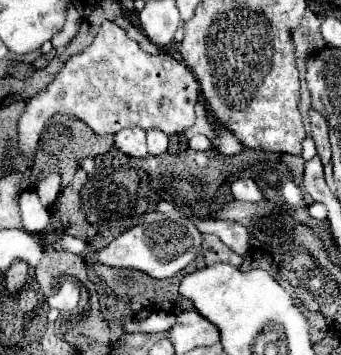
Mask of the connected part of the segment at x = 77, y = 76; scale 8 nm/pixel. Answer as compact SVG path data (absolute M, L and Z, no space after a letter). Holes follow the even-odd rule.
M104 22L100 26L94 42L84 52L72 56L44 92L40 92L38 96L28 100L28 106L18 120L18 134L20 134L18 146L20 146L20 152L24 152L24 156L28 156L28 158L34 156L40 132L42 132L46 120L56 112L70 114L70 116L84 120L96 134L116 134L128 126L140 126L144 130L160 128L168 136L180 134L194 124L194 106L198 102L198 94L200 94L200 82L196 80L196 76L192 74L192 70L186 64L178 62L170 54L152 56L152 54L142 52L140 46L134 40L130 40L128 34L118 24ZM94 70L106 72L110 76L106 78L106 82L104 82L104 78L96 80Z

